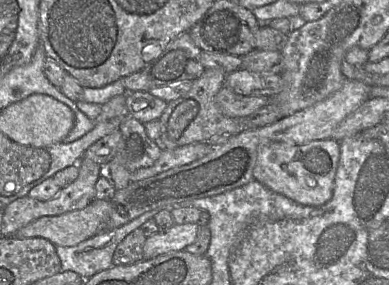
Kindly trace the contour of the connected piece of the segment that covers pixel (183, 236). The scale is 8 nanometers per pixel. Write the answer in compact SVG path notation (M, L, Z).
M199 223L174 224L168 230L159 230L148 237L143 246L144 259L152 259L169 252L185 250L199 232Z

